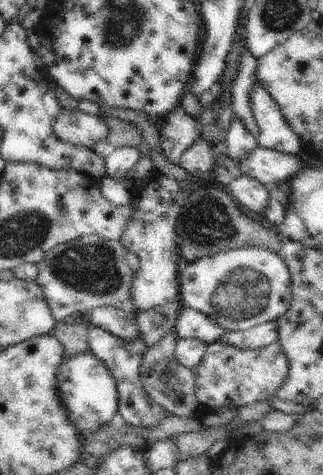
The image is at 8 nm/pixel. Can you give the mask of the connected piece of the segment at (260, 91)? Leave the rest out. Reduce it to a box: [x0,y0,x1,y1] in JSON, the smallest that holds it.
[247,80,302,155]

